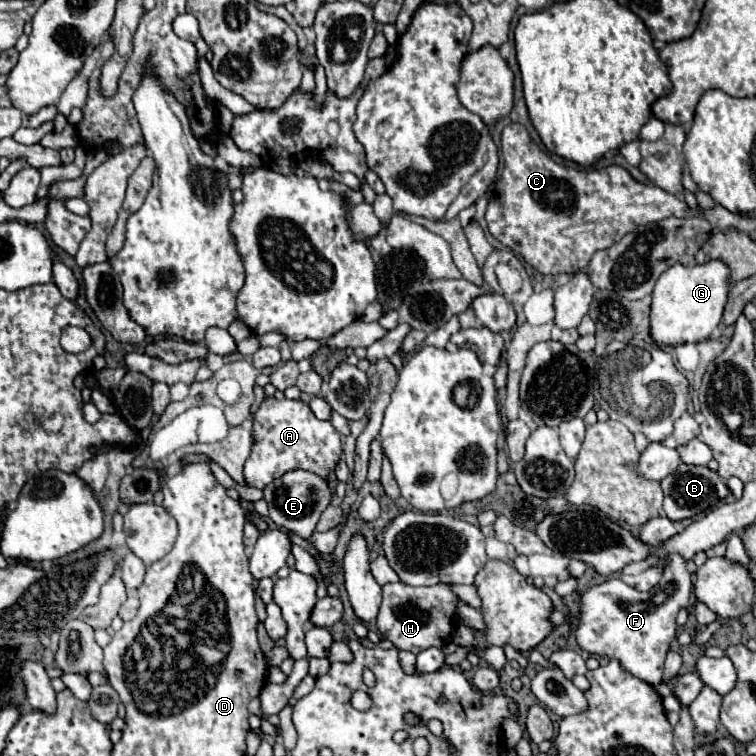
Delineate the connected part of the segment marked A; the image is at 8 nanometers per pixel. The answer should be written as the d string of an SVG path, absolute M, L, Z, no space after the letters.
M266 397L254 415L252 439L254 445L250 457L244 463L244 479L248 485L258 489L264 489L268 483L294 469L304 469L328 479L344 453L342 435L332 427L330 421L316 419L308 403L300 399L278 401Z

